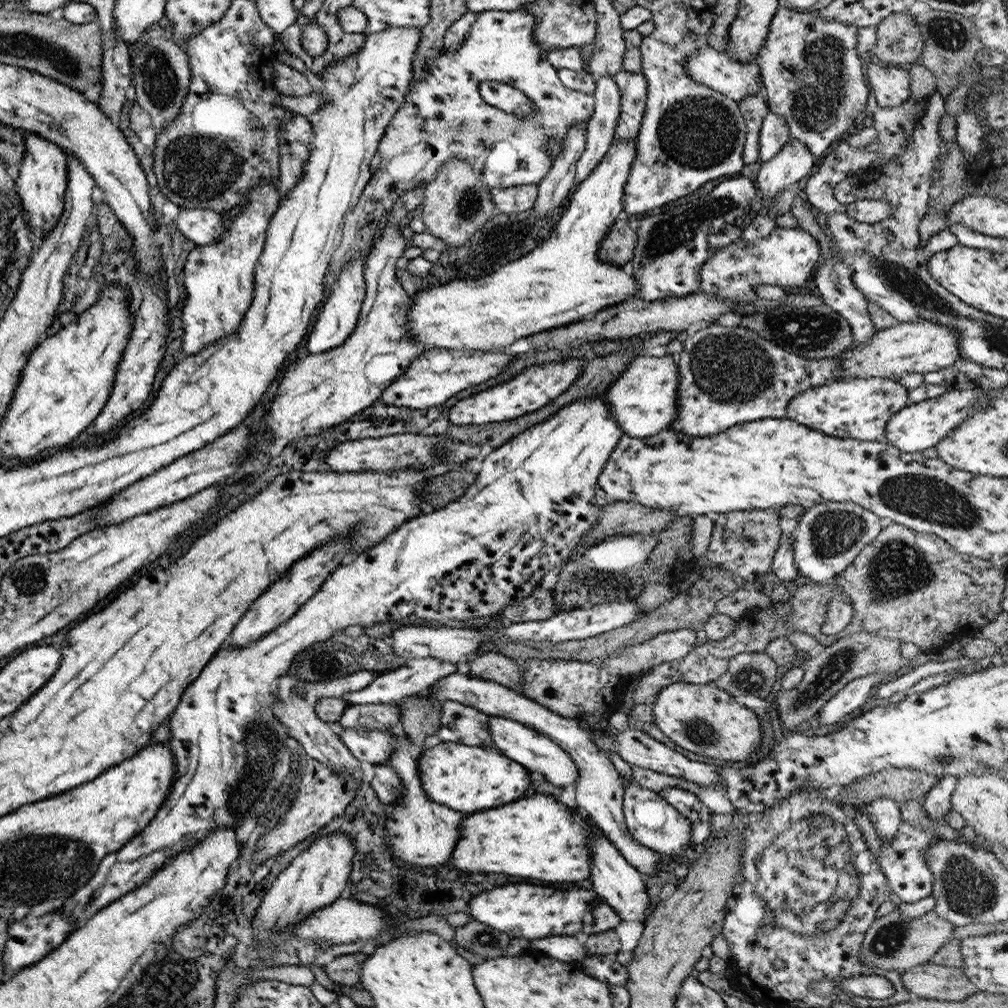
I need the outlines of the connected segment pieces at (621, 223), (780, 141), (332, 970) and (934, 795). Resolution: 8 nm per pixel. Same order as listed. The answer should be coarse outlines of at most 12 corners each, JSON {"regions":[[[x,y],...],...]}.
{"regions":[[[622,216],[602,239],[601,261],[627,267],[637,232]],[[769,110],[759,136],[760,162],[789,141],[788,125]],[[368,949],[322,966],[336,983],[361,988],[359,970]],[[958,776],[941,778],[924,797],[932,820],[952,811],[951,796]]]}

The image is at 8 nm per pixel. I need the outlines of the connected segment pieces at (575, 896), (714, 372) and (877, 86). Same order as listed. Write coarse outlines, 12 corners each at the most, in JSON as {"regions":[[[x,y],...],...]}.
{"regions":[[[498,884],[472,920],[526,940],[616,928],[593,888]],[[711,324],[676,361],[671,430],[779,419],[839,359]],[[876,61],[868,78],[878,107],[911,98],[908,67]]]}

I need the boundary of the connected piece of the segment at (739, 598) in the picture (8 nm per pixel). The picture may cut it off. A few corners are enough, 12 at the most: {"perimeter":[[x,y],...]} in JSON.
{"perimeter":[[741,585],[717,602],[717,612],[739,620],[749,609],[771,606],[761,591]]}

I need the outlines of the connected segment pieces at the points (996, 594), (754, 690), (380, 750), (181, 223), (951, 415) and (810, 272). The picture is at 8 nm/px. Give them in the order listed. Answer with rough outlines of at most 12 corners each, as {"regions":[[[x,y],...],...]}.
{"regions":[[[894,523],[835,578],[860,632],[936,652],[1001,612],[1004,571]],[[765,652],[734,656],[712,684],[732,697],[767,698],[778,666]],[[340,729],[358,760],[389,765],[397,747],[388,731]],[[180,209],[174,223],[204,247],[222,239],[226,217],[212,209]],[[982,389],[910,403],[885,426],[904,453],[935,447],[976,409]],[[799,226],[736,240],[703,263],[698,291],[750,305],[760,285],[813,280],[820,245]]]}

